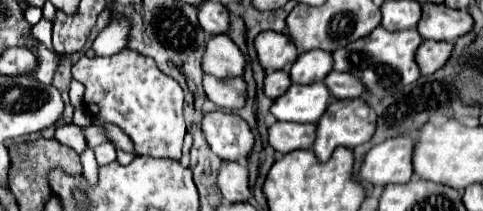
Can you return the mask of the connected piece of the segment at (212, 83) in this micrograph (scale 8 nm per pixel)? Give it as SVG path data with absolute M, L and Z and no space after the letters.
M204 75L204 91L212 103L222 109L242 109L246 105L246 83L240 77L234 79L216 79L212 75Z

